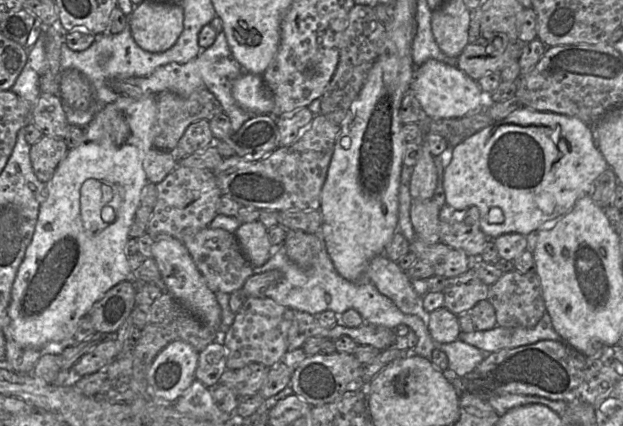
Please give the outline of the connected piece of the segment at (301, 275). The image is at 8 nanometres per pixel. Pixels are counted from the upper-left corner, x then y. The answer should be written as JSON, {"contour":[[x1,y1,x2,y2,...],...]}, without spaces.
{"contour":[[324,241,315,264,309,269,301,269,290,261,282,246,277,246,272,251,269,259,261,266,253,266,253,275,269,270,280,270,282,279,265,292,265,297,271,298,276,303,292,310,300,310,312,315,325,310,342,314,348,309,356,310,368,324,376,324,394,329,400,324,405,324,414,331,417,343,412,354,431,360,432,352,437,344,431,337,427,323,418,315,403,313,392,300,381,294,375,285,367,278,353,282,343,278,335,269,334,264,326,250]]}

